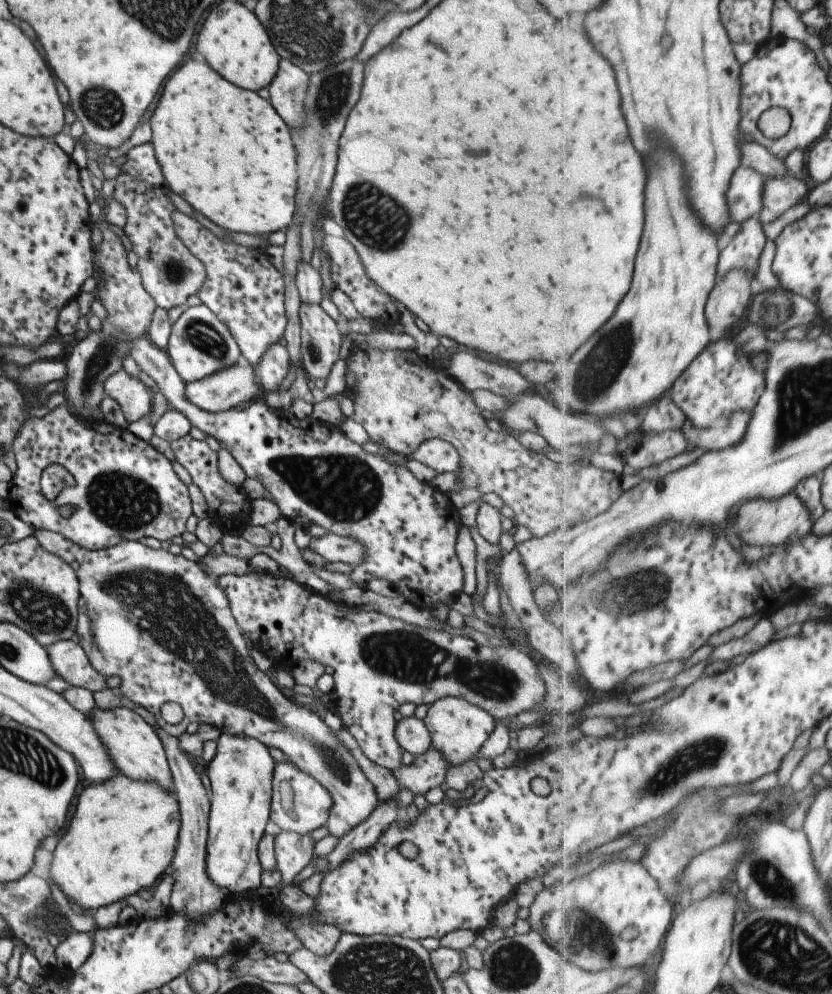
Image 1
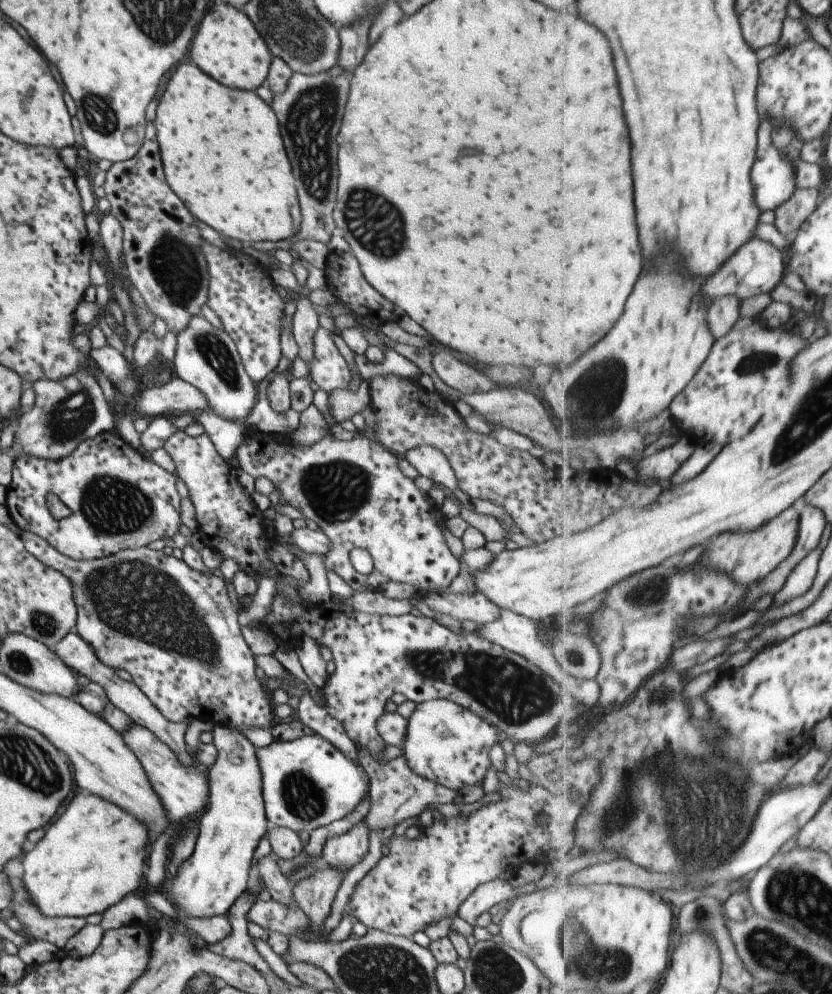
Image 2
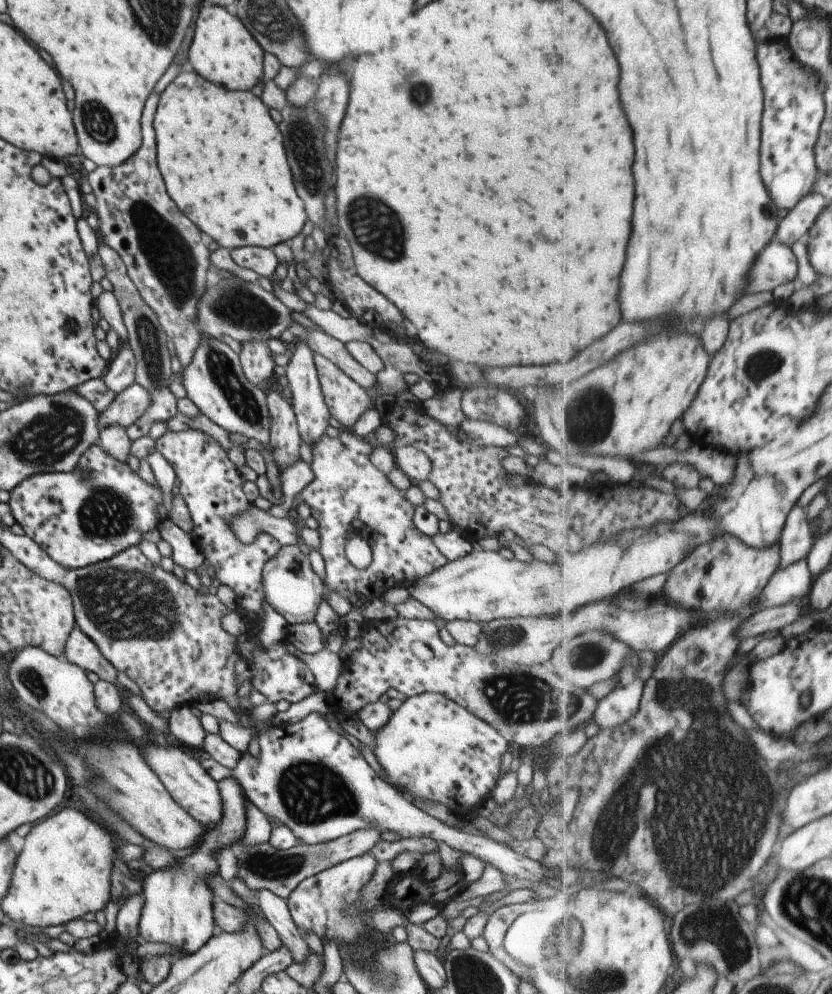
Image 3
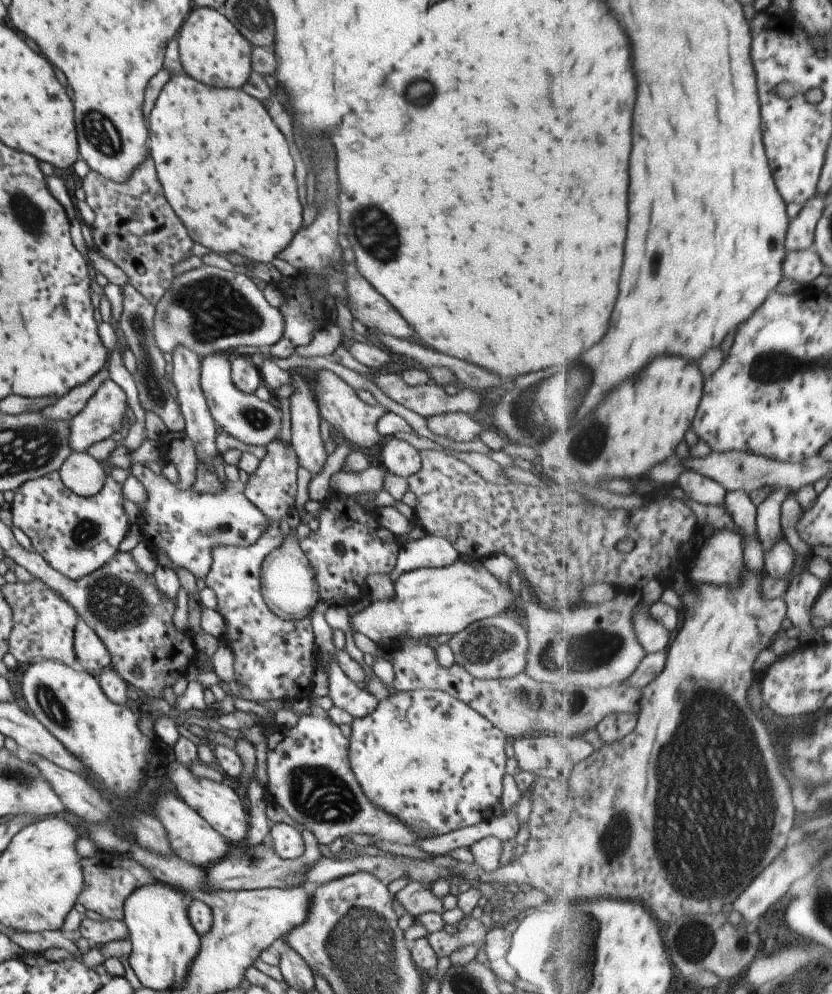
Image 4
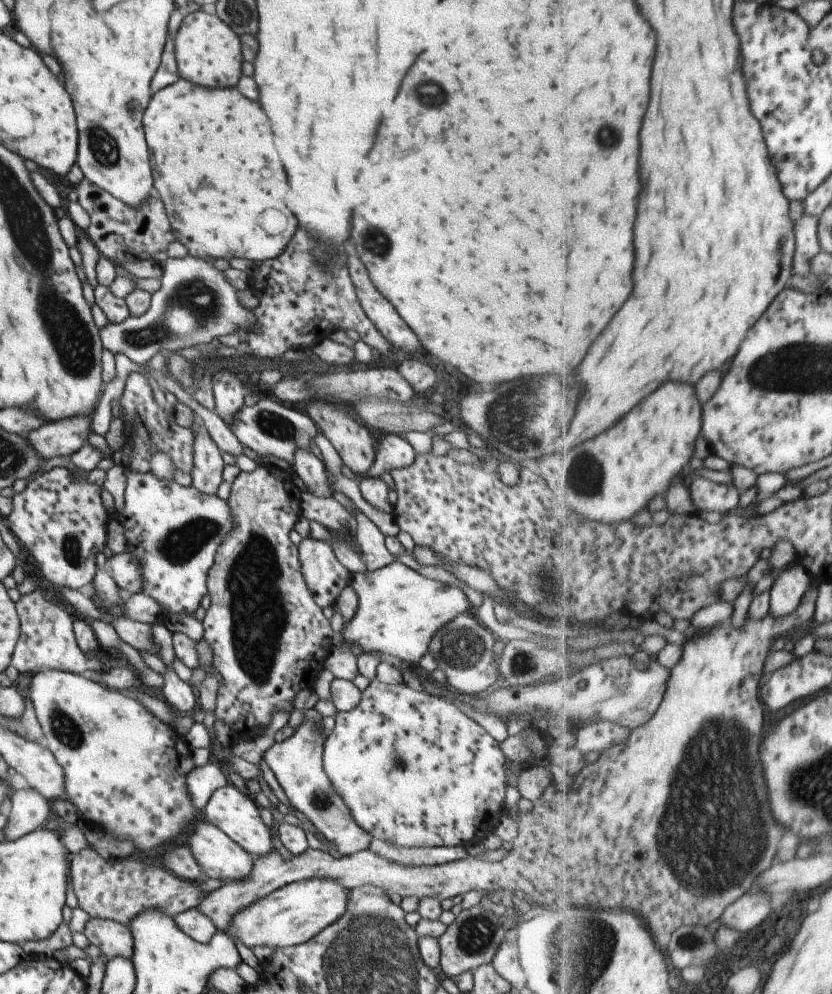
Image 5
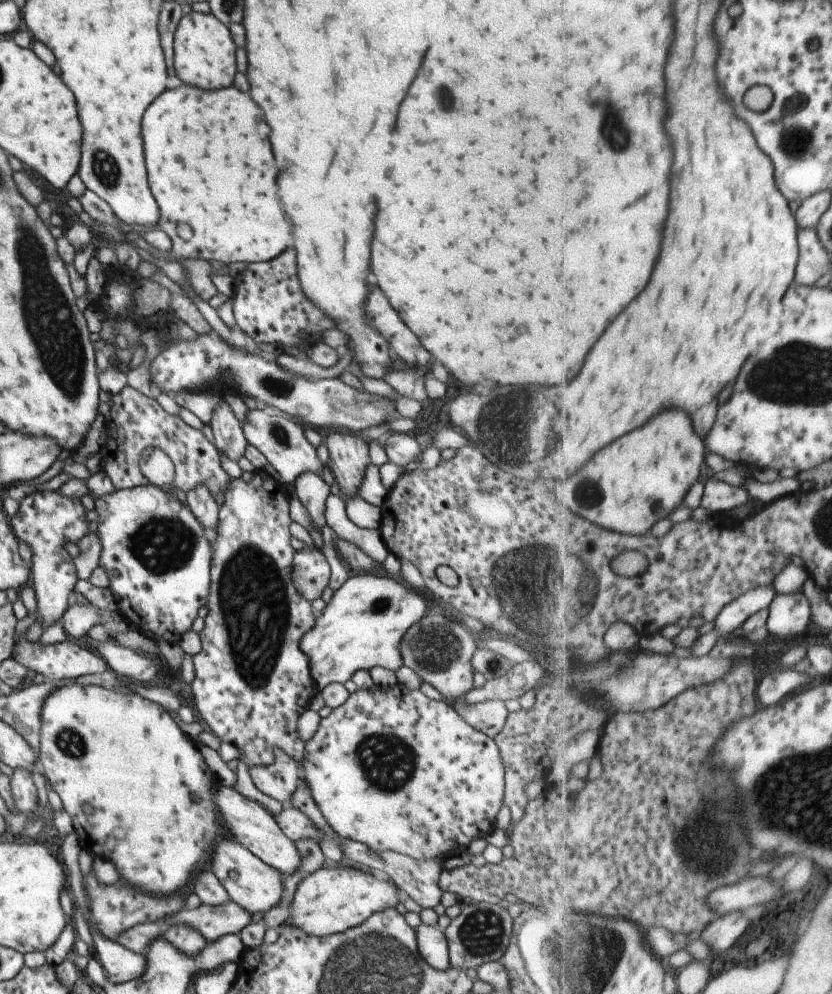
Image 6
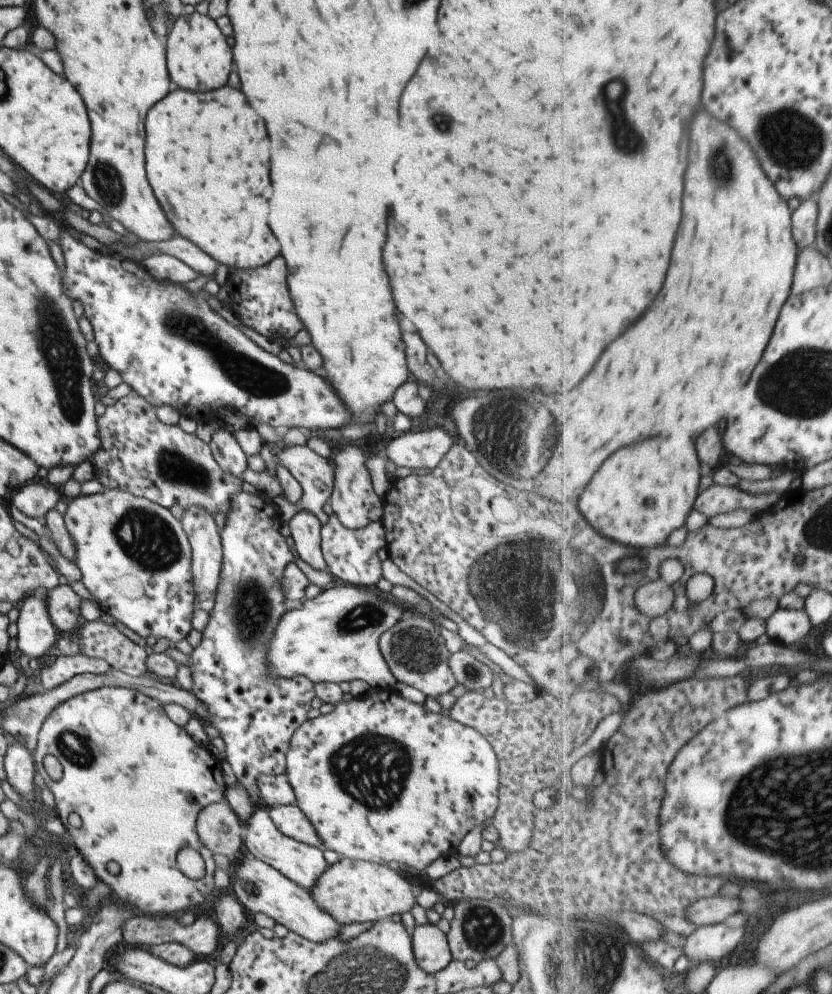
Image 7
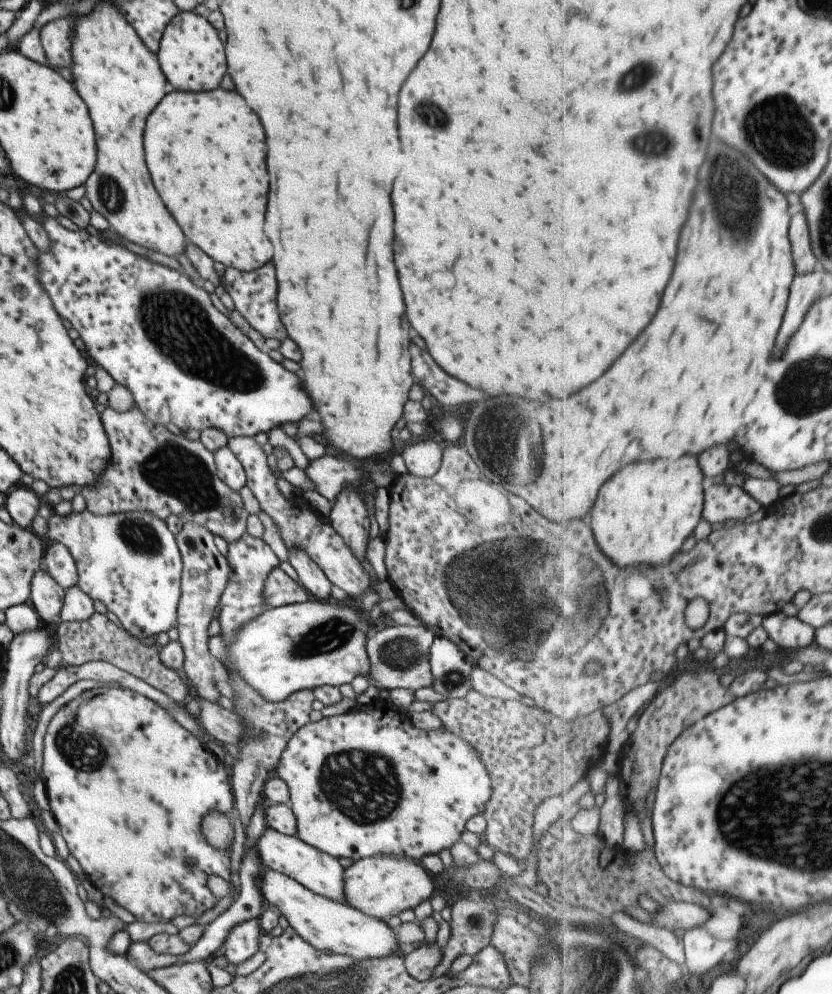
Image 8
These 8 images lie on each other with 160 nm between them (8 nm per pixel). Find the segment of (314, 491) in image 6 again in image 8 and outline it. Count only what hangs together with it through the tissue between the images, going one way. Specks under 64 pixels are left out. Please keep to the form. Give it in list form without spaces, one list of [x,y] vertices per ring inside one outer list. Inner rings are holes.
[[[293,547],[288,550],[288,562],[297,574],[298,583],[312,598],[322,601],[331,599],[329,587],[332,584],[301,547]]]

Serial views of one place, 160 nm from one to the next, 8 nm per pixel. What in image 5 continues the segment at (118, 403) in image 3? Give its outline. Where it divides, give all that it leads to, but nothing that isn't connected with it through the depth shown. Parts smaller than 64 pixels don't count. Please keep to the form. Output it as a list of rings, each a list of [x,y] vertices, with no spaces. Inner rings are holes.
[[[75,415],[51,421],[23,435],[44,460],[53,456],[71,456],[91,434],[91,415]]]

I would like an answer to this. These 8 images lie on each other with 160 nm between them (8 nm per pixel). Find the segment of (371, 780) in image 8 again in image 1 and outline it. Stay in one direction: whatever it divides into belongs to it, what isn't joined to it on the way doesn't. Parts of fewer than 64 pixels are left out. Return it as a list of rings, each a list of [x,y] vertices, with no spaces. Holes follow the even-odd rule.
[[[441,697],[428,706],[422,719],[427,727],[431,749],[438,750],[447,760],[449,767],[459,767],[463,763],[475,762],[479,747],[494,729],[495,719],[481,707],[459,697]]]

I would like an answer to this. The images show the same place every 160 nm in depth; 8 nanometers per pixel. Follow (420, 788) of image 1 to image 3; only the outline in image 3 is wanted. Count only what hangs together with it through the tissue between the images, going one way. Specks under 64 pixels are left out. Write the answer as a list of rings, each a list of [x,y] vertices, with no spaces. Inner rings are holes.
[[[367,826],[367,828],[355,830],[347,836],[341,836],[329,842],[313,845],[297,844],[286,850],[272,848],[268,842],[257,844],[257,846],[245,846],[245,844],[238,843],[234,847],[238,870],[233,878],[241,878],[254,893],[257,890],[266,889],[271,891],[271,894],[286,900],[295,886],[298,886],[303,880],[323,872],[329,866],[335,866],[349,858],[370,853],[371,848],[378,842],[379,835],[380,832],[377,832],[377,828]]]

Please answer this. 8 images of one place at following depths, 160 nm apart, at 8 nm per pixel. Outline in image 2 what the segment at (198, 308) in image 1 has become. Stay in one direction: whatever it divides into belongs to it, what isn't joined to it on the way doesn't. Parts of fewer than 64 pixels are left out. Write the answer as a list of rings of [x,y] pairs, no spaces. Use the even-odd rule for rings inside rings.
[[[201,314],[190,316],[185,328],[176,334],[176,347],[171,366],[173,366],[175,376],[197,387],[205,395],[208,408],[220,417],[242,423],[256,404],[255,386],[245,372],[233,341],[223,329],[213,327]]]

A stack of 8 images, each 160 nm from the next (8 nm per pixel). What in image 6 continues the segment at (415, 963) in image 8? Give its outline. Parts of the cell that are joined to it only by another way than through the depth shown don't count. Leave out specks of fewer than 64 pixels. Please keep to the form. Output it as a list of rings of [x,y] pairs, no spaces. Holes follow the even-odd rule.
[[[419,923],[415,928],[416,948],[420,957],[431,967],[438,971],[444,971],[448,963],[448,948],[446,938],[436,927],[430,927]]]

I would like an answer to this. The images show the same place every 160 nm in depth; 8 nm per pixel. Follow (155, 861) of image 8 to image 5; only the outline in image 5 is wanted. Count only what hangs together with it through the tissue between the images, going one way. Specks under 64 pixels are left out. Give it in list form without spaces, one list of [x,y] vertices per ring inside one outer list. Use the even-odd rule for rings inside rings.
[[[42,669],[38,673],[34,673],[29,682],[27,701],[33,707],[37,722],[44,734],[47,743],[46,748],[53,753],[55,760],[62,768],[64,774],[64,798],[75,806],[79,818],[89,822],[94,827],[99,826],[99,828],[105,828],[107,832],[113,832],[113,836],[131,840],[139,848],[139,854],[135,855],[140,855],[141,852],[155,852],[155,850],[161,853],[159,850],[161,845],[173,844],[169,842],[179,836],[183,832],[183,828],[188,828],[187,824],[194,820],[195,809],[197,809],[199,803],[199,801],[189,800],[184,785],[185,775],[195,768],[191,759],[191,750],[182,736],[177,734],[169,725],[157,719],[140,701],[133,700],[133,698],[128,698],[117,691],[106,688],[103,684],[89,679],[87,675],[83,676],[53,669]]]

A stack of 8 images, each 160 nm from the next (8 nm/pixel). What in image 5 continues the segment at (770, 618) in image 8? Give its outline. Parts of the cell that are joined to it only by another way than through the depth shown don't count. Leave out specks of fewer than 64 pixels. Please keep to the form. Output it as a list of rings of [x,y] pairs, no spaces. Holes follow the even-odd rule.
[[[793,561],[774,582],[770,592],[770,612],[776,617],[786,617],[799,608],[805,593],[812,584],[804,564]]]

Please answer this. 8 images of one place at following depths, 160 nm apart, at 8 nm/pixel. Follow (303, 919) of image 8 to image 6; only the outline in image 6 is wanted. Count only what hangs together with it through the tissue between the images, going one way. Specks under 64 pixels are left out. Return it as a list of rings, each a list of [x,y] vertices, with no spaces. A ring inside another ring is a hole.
[[[218,837],[210,852],[210,864],[213,876],[216,876],[219,884],[225,889],[228,898],[250,915],[277,908],[275,903],[279,900],[281,890],[283,890],[280,873],[261,862],[237,841],[230,837]]]

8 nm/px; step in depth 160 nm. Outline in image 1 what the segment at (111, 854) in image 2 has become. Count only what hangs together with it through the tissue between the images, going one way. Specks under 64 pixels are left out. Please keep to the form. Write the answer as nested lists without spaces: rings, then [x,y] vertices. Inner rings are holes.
[[[117,773],[103,782],[89,784],[77,796],[75,814],[52,852],[48,877],[59,885],[66,897],[70,896],[75,904],[93,914],[99,906],[122,900],[147,886],[151,889],[156,884],[171,866],[179,823],[178,802],[173,790],[169,792],[155,781],[136,781]]]

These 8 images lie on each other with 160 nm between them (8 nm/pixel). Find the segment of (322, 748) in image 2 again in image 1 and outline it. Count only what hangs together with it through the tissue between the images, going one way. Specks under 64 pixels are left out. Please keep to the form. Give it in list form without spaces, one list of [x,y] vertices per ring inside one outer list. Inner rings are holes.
[[[289,760],[274,764],[272,772],[272,797],[268,818],[279,827],[279,830],[307,835],[311,830],[326,824],[330,806],[331,799],[329,793],[314,777],[299,770]]]

